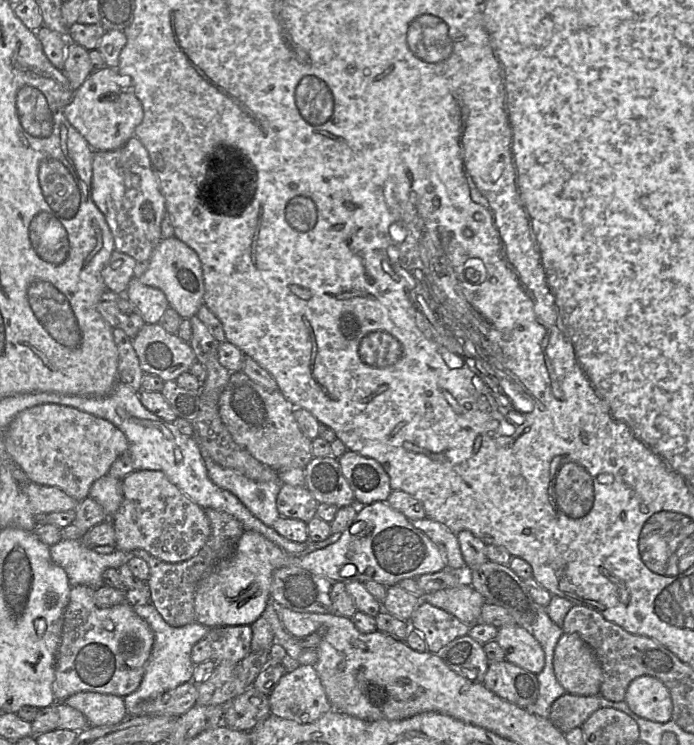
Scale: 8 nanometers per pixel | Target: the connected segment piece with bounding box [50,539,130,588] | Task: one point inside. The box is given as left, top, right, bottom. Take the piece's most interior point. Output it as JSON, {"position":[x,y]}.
{"position":[83,566]}

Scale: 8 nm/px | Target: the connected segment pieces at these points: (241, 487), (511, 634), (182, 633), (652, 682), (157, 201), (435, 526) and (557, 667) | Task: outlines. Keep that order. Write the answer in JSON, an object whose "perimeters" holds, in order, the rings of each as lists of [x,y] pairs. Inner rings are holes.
{"perimeters":[[[[200,447],[200,451],[212,482],[235,495],[256,518],[271,527],[280,517],[276,500],[282,483],[251,480],[217,464],[205,448]]],[[[518,625],[504,626],[498,629],[495,639],[502,650],[506,661],[513,663],[534,674],[539,674],[545,666],[545,654],[537,639],[533,636],[530,629]]],[[[152,603],[143,606],[133,606],[133,608],[152,629],[154,633],[154,644],[139,687],[123,697],[127,716],[131,708],[139,702],[193,680],[194,663],[191,660],[191,651],[198,641],[206,637],[209,629],[209,627],[198,622],[173,627],[163,619]]],[[[643,675],[631,681],[624,701],[641,718],[659,723],[666,723],[672,718],[670,692],[653,676]]],[[[133,136],[122,147],[112,151],[95,151],[92,162],[91,198],[102,212],[114,238],[117,251],[146,264],[162,239],[161,223],[166,214],[165,200],[151,166],[150,156],[140,140]]],[[[429,518],[411,520],[412,525],[422,531],[438,548],[445,558],[447,569],[453,572],[465,572],[457,534],[451,532],[444,524]]],[[[564,633],[553,656],[553,668],[566,693],[580,696],[598,695],[602,668],[592,650],[576,633]]]]}

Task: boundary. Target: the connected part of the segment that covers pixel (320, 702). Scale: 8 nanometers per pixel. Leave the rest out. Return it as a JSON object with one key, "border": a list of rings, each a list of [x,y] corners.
{"border":[[[299,665],[287,671],[269,694],[275,716],[300,724],[316,721],[332,710],[314,665]]]}

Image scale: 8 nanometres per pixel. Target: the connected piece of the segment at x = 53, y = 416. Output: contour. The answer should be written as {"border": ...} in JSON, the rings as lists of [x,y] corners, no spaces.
{"border":[[[40,404],[18,413],[4,433],[12,461],[36,484],[60,488],[78,502],[89,496],[94,481],[106,475],[121,454],[128,452],[125,434],[110,421],[60,404]]]}

